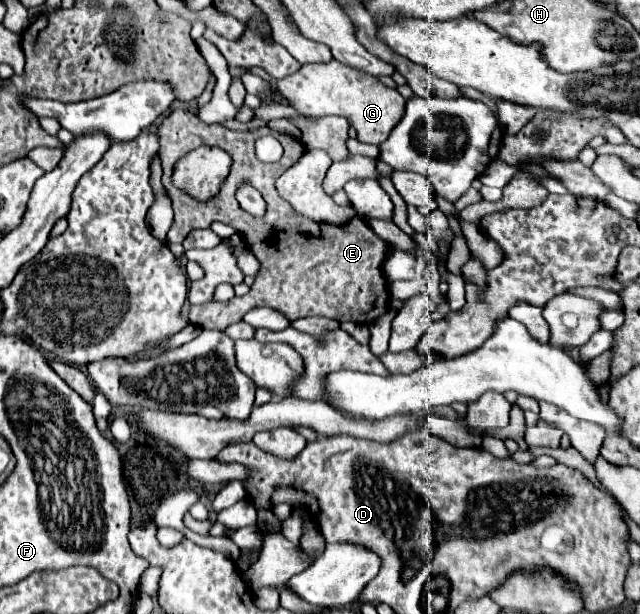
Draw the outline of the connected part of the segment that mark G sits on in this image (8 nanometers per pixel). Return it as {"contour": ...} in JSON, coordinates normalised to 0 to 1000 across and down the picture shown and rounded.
{"contour":[[[527,98],[508,104],[480,104],[470,107],[461,121],[433,134],[433,143],[445,160],[452,160],[455,173],[483,189],[536,189],[558,212],[561,231],[595,235],[605,228],[611,212],[623,202],[633,179],[633,160],[617,147],[602,140],[586,124],[573,124],[555,111],[536,107]]]}

